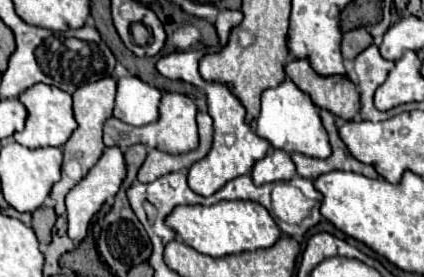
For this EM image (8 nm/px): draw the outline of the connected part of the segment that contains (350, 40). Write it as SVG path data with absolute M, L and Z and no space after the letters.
M360 27L360 29L352 29L352 31L344 33L344 39L342 39L342 55L344 55L344 59L354 59L370 43L372 43L372 35L368 33L368 29Z

